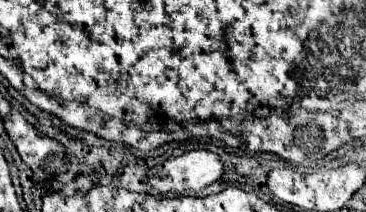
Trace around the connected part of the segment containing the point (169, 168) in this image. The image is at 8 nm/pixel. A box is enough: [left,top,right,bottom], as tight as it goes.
[146,149,222,195]

